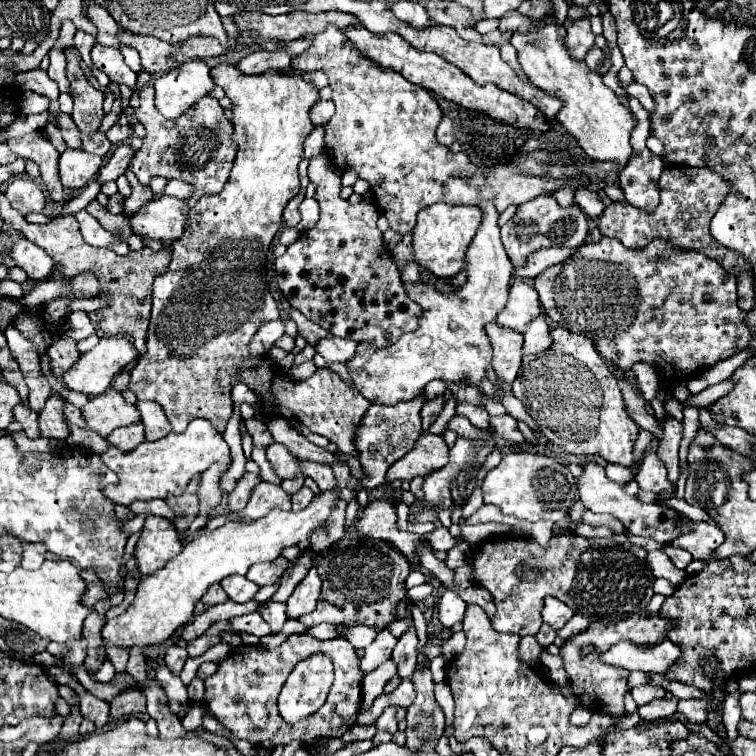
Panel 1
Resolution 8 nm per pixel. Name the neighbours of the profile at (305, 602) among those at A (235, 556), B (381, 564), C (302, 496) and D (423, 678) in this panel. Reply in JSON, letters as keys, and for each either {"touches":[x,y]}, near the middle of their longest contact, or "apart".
{"A":"apart","B":{"touches":[319,593]},"C":"apart","D":"apart"}

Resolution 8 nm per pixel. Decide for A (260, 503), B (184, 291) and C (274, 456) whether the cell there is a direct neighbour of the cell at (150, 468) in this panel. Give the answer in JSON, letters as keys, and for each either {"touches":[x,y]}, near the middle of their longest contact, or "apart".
{"A":"apart","B":{"touches":[202,419]},"C":"apart"}

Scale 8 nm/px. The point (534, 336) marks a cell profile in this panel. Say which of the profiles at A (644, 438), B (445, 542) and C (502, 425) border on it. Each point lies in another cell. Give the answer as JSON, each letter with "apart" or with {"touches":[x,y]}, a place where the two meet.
{"A":"apart","B":"apart","C":"apart"}

